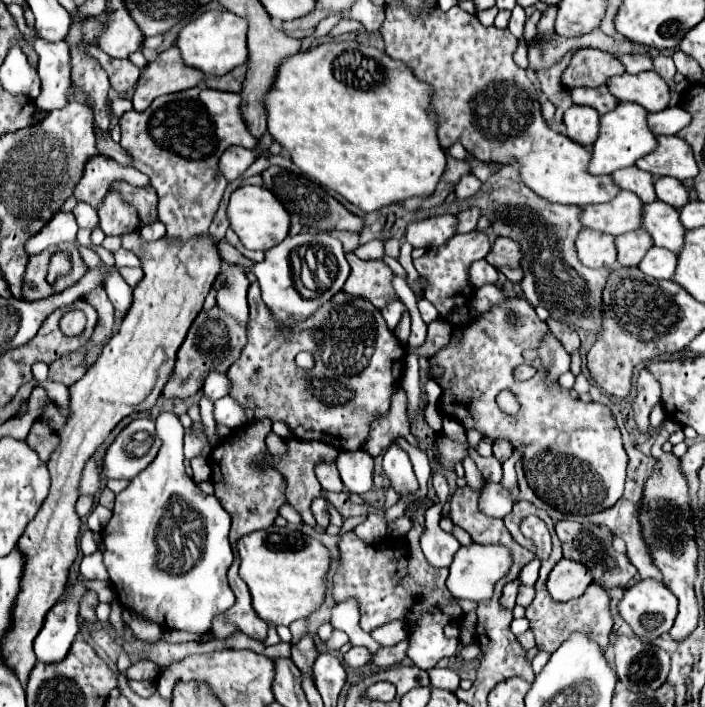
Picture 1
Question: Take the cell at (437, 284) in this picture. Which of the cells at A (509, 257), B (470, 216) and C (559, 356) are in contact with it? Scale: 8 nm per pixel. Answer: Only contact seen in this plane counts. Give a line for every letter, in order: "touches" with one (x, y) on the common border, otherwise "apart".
A: touches (490, 249)
B: touches (466, 232)
C: apart

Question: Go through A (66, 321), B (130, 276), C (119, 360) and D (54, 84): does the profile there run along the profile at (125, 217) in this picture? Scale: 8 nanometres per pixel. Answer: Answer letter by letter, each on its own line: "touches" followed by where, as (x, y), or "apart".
A: apart
B: apart
C: touches (129, 232)
D: apart

